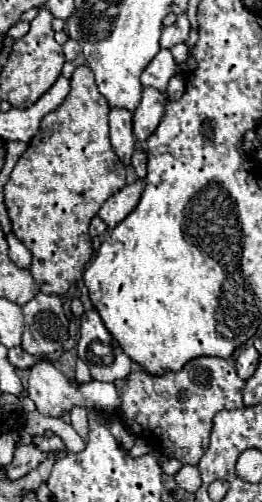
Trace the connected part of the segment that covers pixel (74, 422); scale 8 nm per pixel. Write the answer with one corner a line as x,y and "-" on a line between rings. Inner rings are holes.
73,408
71,410
71,426
75,428
75,432
87,442
87,414
89,410
87,408

